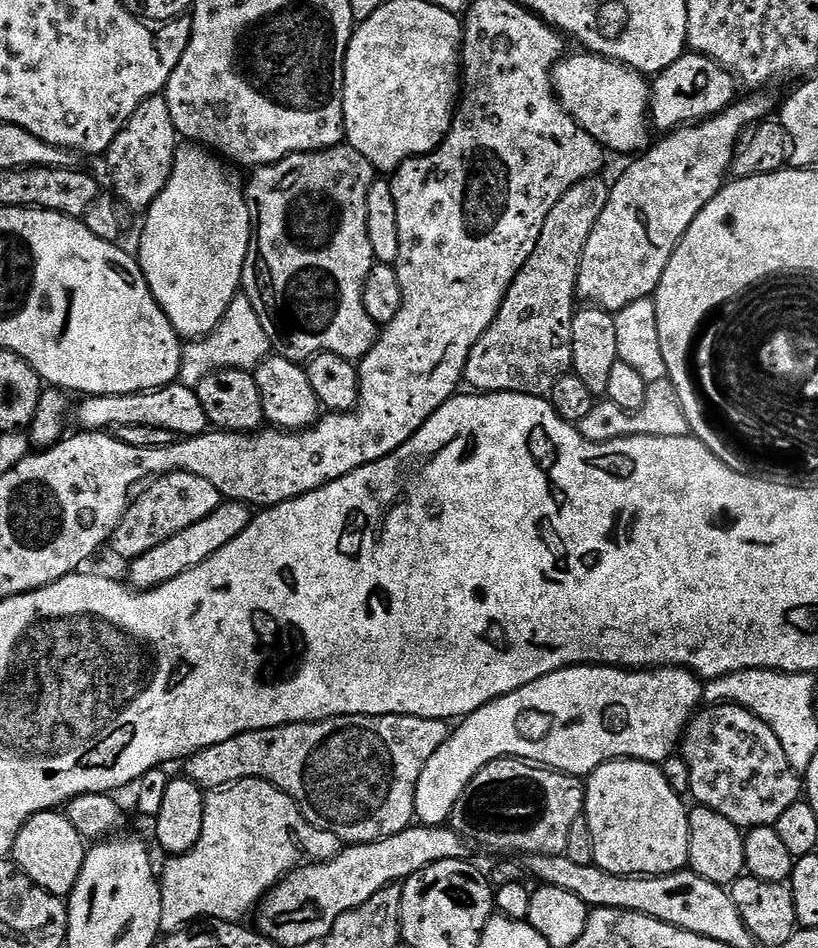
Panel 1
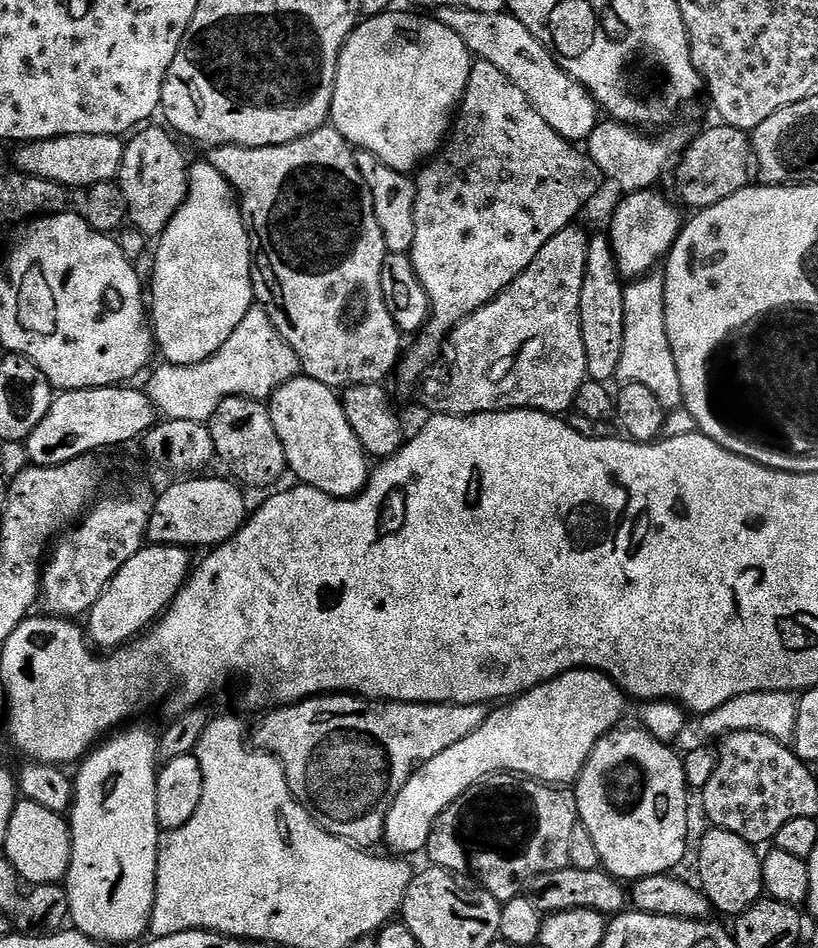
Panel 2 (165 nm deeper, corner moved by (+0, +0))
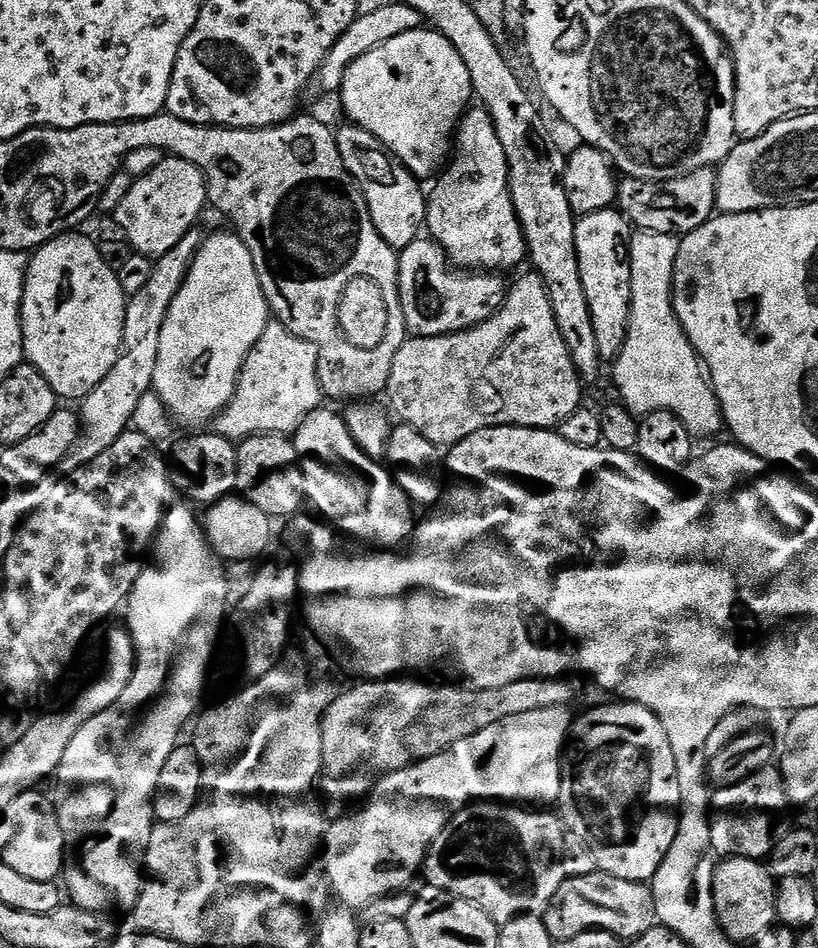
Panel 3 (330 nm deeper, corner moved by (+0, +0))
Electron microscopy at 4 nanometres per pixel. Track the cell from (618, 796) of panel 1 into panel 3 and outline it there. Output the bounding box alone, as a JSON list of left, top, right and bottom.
[558,702,680,881]

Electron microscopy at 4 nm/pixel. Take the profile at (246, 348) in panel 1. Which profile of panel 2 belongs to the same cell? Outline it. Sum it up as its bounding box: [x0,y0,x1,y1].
[146,306,301,424]

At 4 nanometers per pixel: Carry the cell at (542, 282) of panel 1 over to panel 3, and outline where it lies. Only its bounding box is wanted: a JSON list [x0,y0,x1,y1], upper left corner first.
[386,270,586,446]

